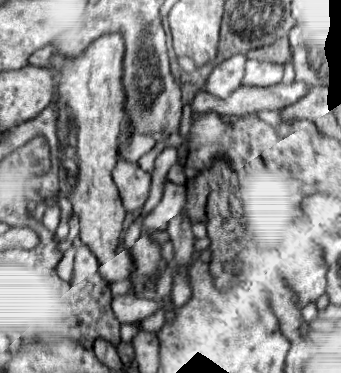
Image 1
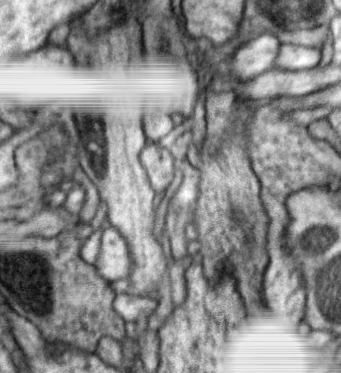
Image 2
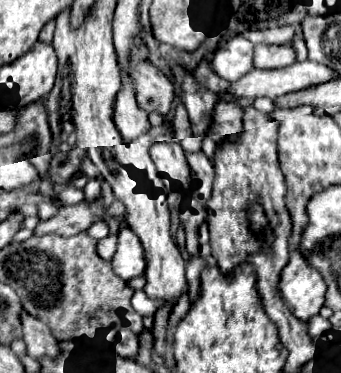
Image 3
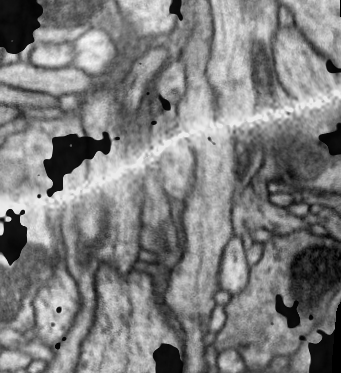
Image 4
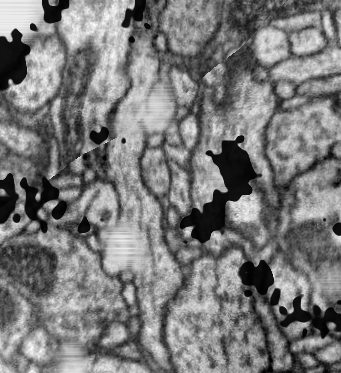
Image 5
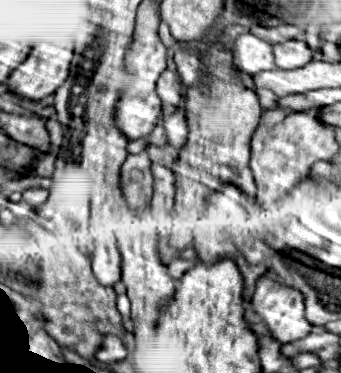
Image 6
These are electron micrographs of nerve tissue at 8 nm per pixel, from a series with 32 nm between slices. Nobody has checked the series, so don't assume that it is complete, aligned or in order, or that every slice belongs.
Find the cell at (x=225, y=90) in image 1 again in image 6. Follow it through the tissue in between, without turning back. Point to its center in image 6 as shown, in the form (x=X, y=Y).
(x=254, y=55)

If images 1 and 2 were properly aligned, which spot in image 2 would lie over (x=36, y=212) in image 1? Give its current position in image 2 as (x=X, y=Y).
(x=57, y=197)

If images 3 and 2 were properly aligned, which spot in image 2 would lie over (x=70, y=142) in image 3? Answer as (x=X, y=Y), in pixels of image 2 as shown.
(x=98, y=139)

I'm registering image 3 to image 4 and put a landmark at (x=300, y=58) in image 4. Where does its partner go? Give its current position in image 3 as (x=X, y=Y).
(x=32, y=68)

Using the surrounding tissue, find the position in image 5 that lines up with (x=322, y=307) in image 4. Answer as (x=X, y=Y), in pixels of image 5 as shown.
(x=25, y=297)

